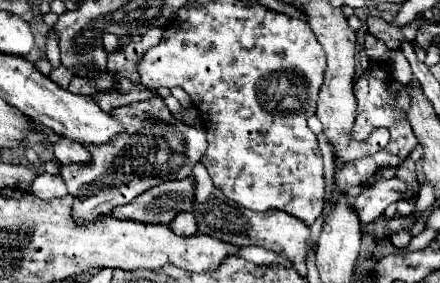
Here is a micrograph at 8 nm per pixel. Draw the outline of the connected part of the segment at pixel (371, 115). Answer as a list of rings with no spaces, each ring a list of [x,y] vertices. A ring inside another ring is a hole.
[[[370,62],[368,72],[354,84],[354,92],[356,92],[356,98],[358,98],[358,116],[356,116],[356,122],[354,122],[354,128],[352,128],[352,136],[356,140],[366,140],[374,126],[388,128],[392,132],[388,146],[398,146],[398,150],[396,150],[396,166],[398,166],[400,164],[400,160],[398,160],[400,146],[402,146],[402,160],[406,160],[406,156],[416,148],[418,140],[416,140],[412,128],[410,128],[408,120],[406,120],[406,108],[408,108],[410,96],[408,96],[406,88],[402,88],[400,96],[392,98],[388,94],[388,82],[390,82],[388,78],[390,78],[390,74],[380,62]]]

